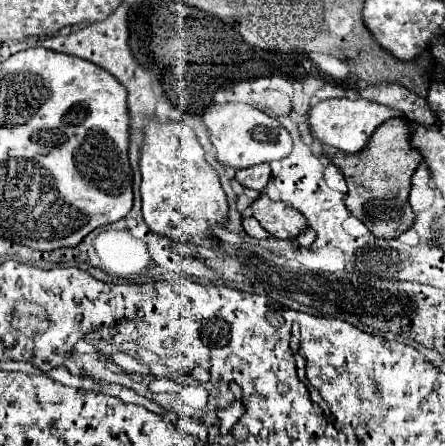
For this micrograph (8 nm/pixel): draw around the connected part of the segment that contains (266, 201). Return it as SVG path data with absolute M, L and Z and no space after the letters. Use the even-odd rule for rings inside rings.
M262 194L252 206L252 216L270 232L270 236L280 240L294 240L308 226L304 214L286 206L284 202L274 202Z

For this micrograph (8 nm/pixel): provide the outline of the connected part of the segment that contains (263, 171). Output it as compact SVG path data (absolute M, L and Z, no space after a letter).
M258 164L258 166L252 166L252 168L236 170L236 180L244 188L264 190L266 184L268 184L268 180L270 180L270 166L268 164Z

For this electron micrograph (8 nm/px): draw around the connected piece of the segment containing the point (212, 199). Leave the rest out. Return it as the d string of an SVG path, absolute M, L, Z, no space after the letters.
M148 122L140 158L142 172L142 216L146 226L172 240L190 240L192 244L218 250L212 228L228 220L228 200L220 186L216 170L206 162L196 134L182 122Z

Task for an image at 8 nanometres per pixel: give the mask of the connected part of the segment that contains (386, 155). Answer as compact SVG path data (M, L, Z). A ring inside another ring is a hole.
M394 118L380 124L372 134L368 146L358 154L346 154L342 150L324 146L328 160L332 164L336 160L336 166L344 172L348 184L346 208L378 238L396 238L414 224L414 212L408 204L408 194L410 178L422 162L422 156L416 152L416 148L412 148L410 136L410 124L404 118Z

